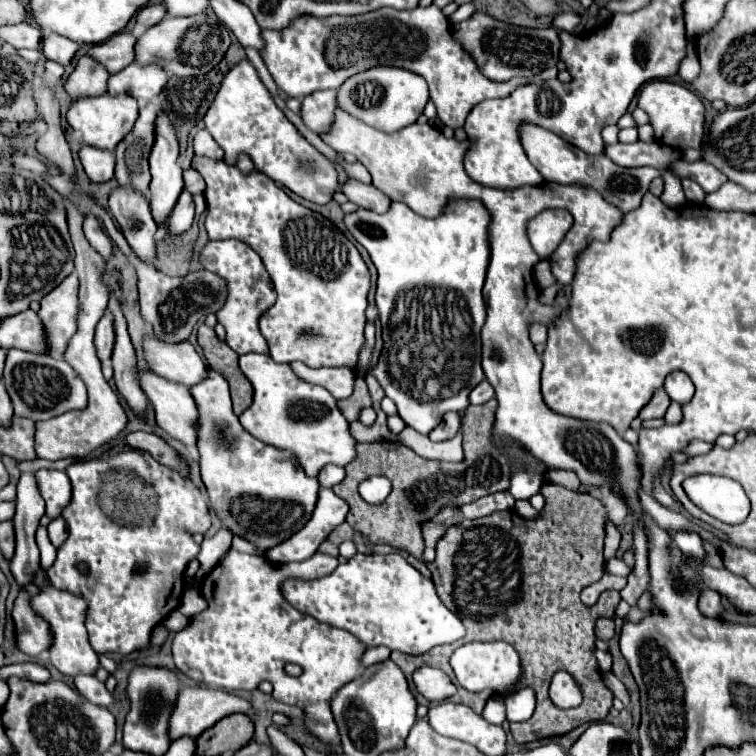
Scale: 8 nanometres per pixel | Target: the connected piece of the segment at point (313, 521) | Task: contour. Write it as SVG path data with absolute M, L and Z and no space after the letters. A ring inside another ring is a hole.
M320 488L316 507L308 524L294 538L276 546L266 554L272 564L300 562L314 554L326 536L346 520L349 506L332 489Z

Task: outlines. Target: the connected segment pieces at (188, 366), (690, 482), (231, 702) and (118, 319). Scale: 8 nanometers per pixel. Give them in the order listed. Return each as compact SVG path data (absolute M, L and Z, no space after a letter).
M144 334L142 346L146 364L150 364L154 374L188 388L206 378L206 364L188 340L182 344L166 344L154 334Z
M698 474L687 478L682 486L696 506L720 522L740 524L750 512L744 488L732 478Z
M184 688L178 692L178 700L174 704L174 712L170 714L170 728L168 736L170 742L178 740L182 736L200 736L206 728L214 726L218 720L224 716L230 716L234 712L248 712L250 704L238 696L226 694L222 690L212 690L212 688Z
M110 294L108 308L114 314L114 328L116 328L116 344L114 344L114 352L112 352L114 382L116 382L120 396L126 400L128 408L132 412L142 412L142 408L146 408L146 404L148 404L148 398L144 396L144 392L138 386L136 368L134 368L136 352L134 352L134 346L130 344L130 334L126 330L126 320L122 316L118 300L112 294Z

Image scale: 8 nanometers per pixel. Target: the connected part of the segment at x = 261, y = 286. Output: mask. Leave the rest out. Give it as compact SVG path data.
M222 240L222 242L208 242L206 248L202 250L200 262L204 270L216 272L228 282L228 290L230 290L228 300L222 306L222 310L216 312L218 322L226 328L226 344L240 356L248 352L268 354L270 352L268 344L258 330L258 318L266 308L274 304L276 292L260 256L240 240Z

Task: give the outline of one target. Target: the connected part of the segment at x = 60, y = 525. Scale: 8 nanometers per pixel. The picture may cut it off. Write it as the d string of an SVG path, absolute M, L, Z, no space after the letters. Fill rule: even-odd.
M62 516L54 518L50 524L48 524L48 536L50 536L50 542L58 548L66 538L68 538L68 530L66 530L66 520L62 520Z

